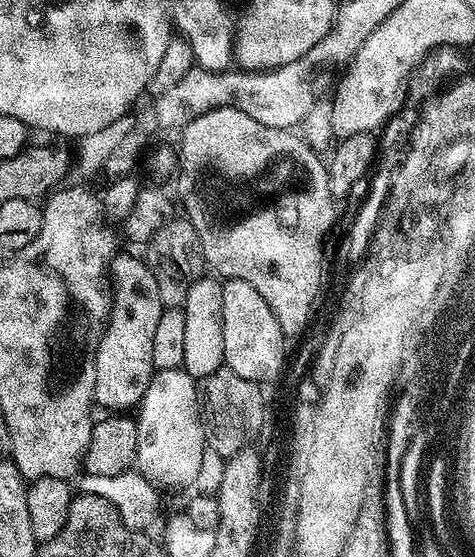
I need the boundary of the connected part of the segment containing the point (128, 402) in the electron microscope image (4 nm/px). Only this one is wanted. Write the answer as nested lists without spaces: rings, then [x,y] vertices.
[[[113,255],[110,261],[110,307],[108,309],[108,320],[104,325],[104,332],[100,335],[100,345],[96,351],[96,385],[94,394],[96,395],[95,403],[100,404],[104,410],[132,410],[140,404],[143,395],[146,394],[147,387],[150,386],[151,378],[154,373],[152,363],[154,362],[154,333],[158,330],[158,318],[162,318],[164,313],[164,303],[162,298],[158,298],[158,282],[154,282],[154,274],[148,269],[147,263],[136,256]]]

